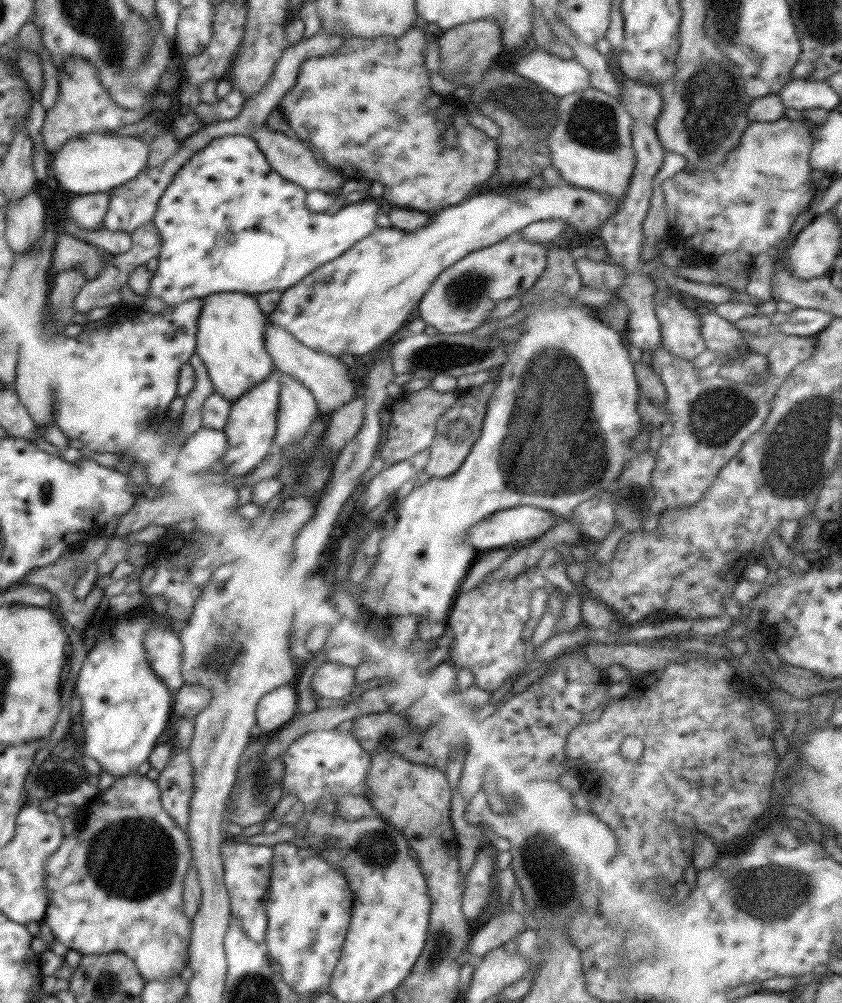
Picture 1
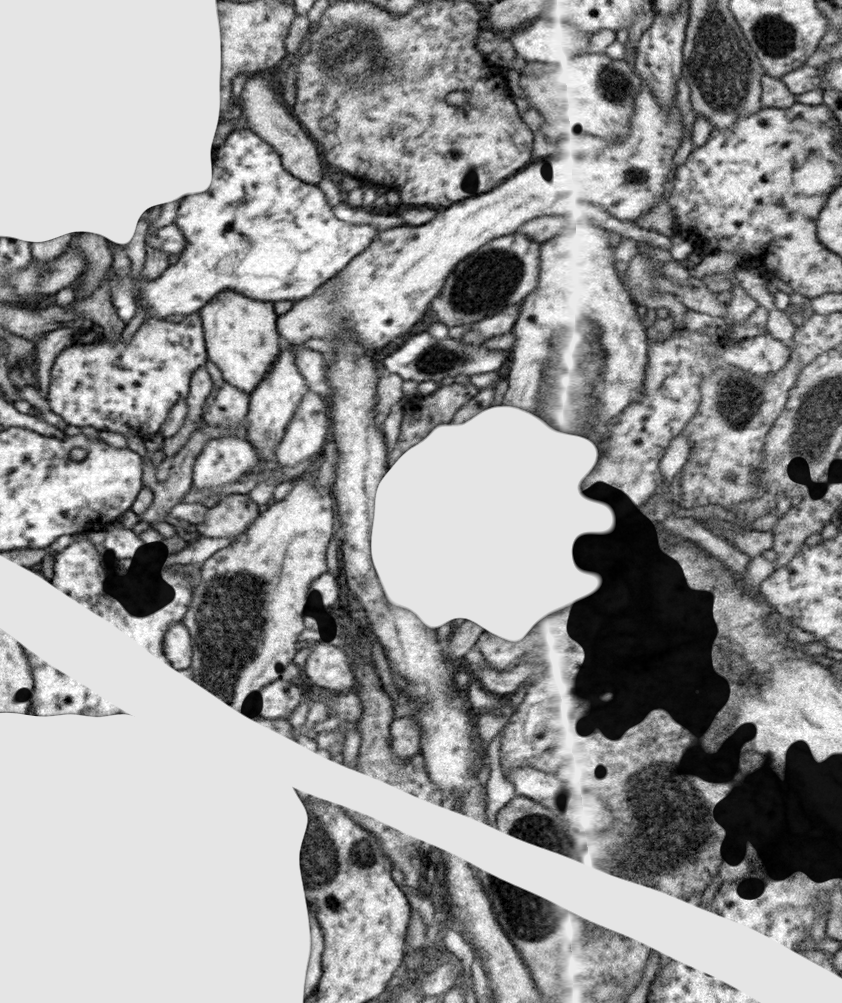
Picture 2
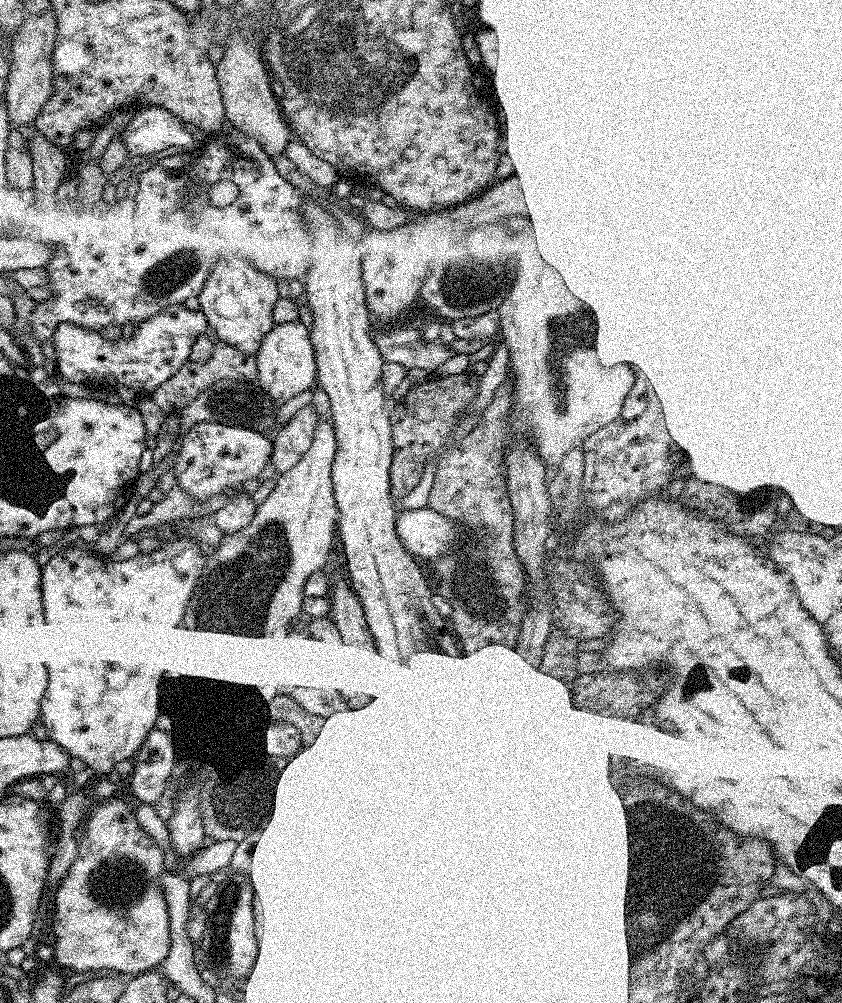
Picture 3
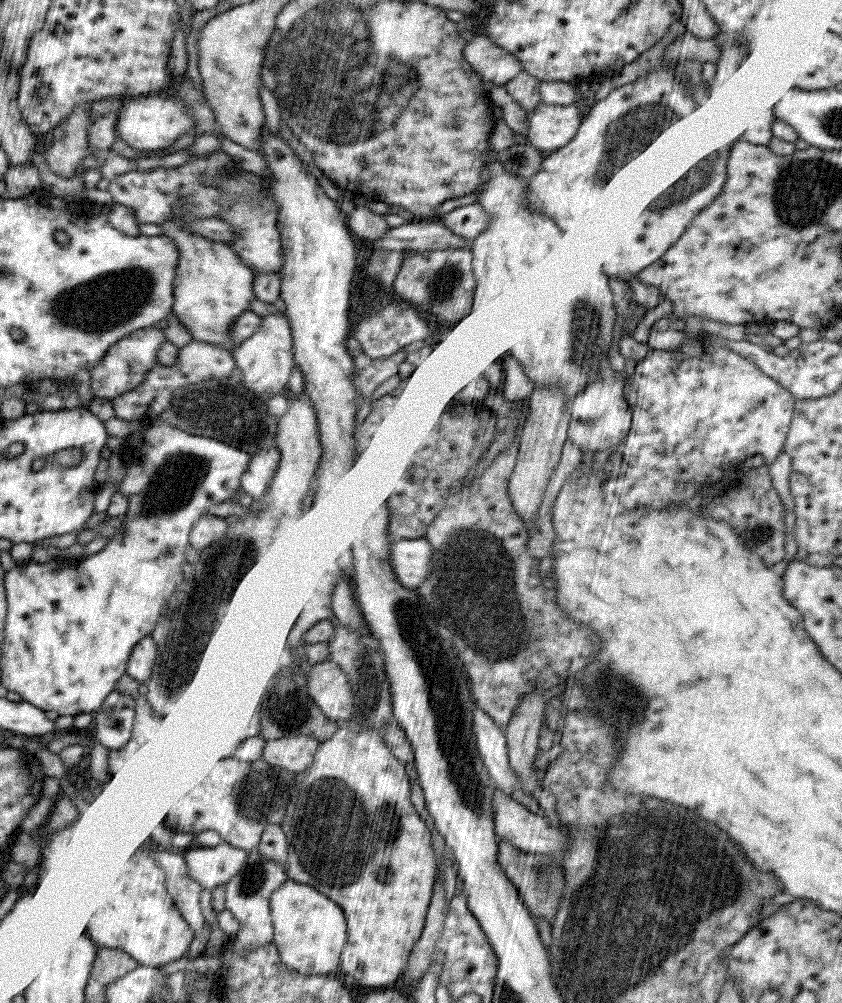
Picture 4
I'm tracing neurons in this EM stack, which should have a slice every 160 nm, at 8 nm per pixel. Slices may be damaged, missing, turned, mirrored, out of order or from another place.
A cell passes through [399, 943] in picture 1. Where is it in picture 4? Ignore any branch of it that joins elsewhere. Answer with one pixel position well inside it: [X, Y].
[356, 796]

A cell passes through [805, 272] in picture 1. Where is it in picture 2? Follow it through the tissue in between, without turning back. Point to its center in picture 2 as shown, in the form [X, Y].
[840, 226]

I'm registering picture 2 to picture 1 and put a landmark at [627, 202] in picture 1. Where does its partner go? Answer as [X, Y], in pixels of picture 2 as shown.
[650, 176]

